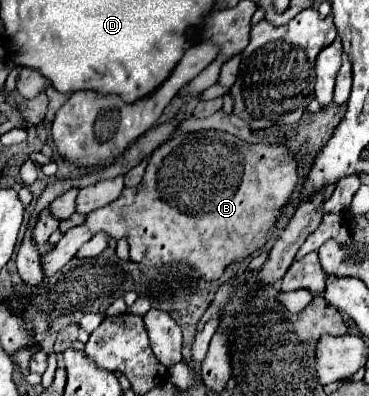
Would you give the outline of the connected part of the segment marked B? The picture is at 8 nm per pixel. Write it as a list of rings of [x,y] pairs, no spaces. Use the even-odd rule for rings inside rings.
[[[209,130],[193,132],[181,138],[171,138],[161,144],[149,158],[145,176],[139,186],[125,188],[117,200],[97,208],[85,216],[85,222],[73,226],[63,234],[57,246],[43,258],[43,270],[47,276],[55,274],[63,264],[67,264],[75,252],[91,240],[97,232],[107,232],[111,238],[129,238],[131,260],[139,264],[173,264],[185,262],[197,270],[207,280],[217,280],[223,268],[237,258],[253,254],[259,246],[267,242],[267,234],[277,220],[277,210],[287,204],[293,188],[297,184],[297,162],[285,146],[273,144],[247,144],[237,136],[227,132]]]

